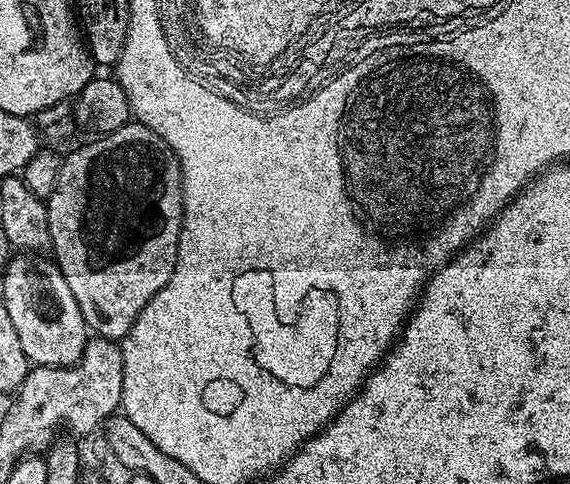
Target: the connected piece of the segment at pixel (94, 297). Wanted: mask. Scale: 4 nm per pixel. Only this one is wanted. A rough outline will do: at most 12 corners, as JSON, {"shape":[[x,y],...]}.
{"shape":[[129,122],[63,157],[51,255],[95,335],[170,282],[175,152]]}

